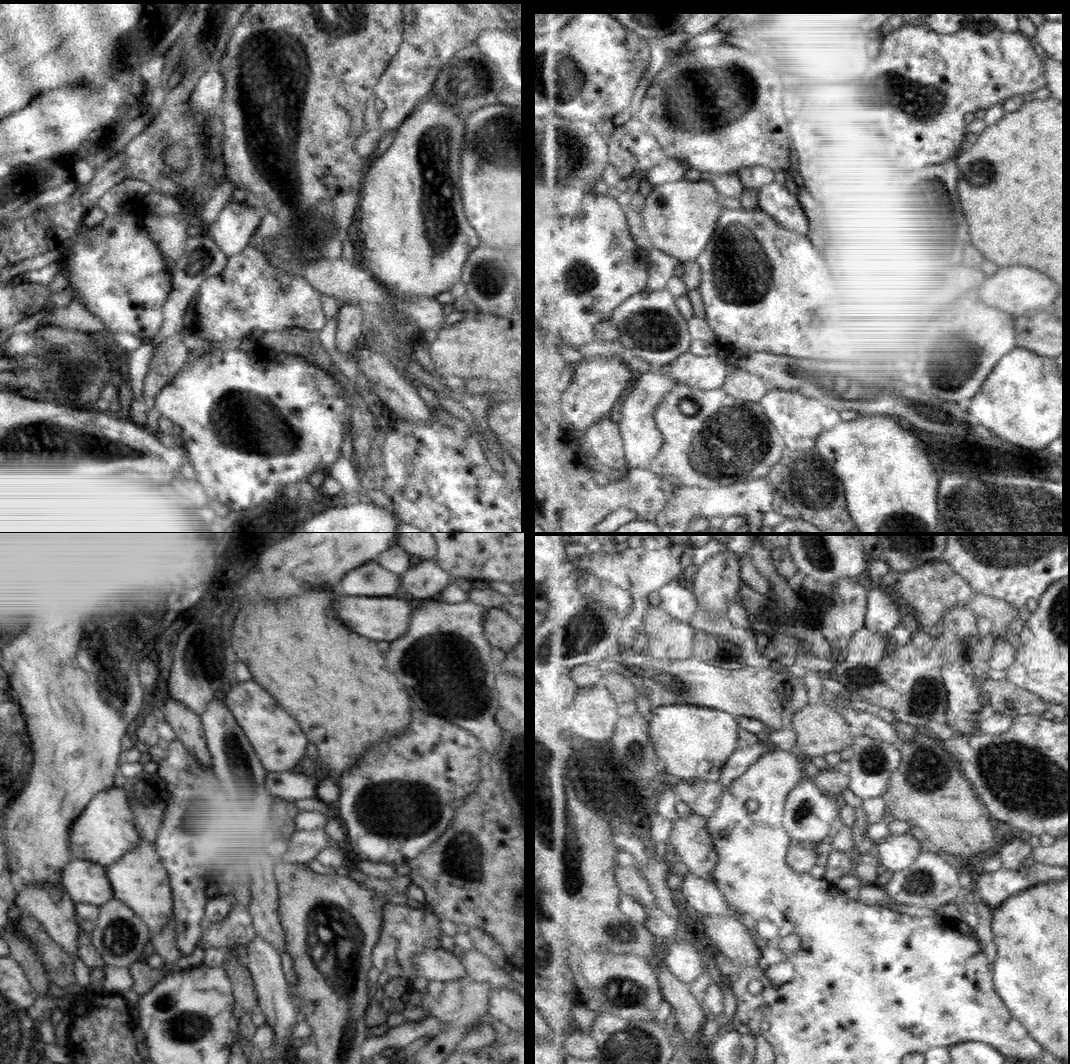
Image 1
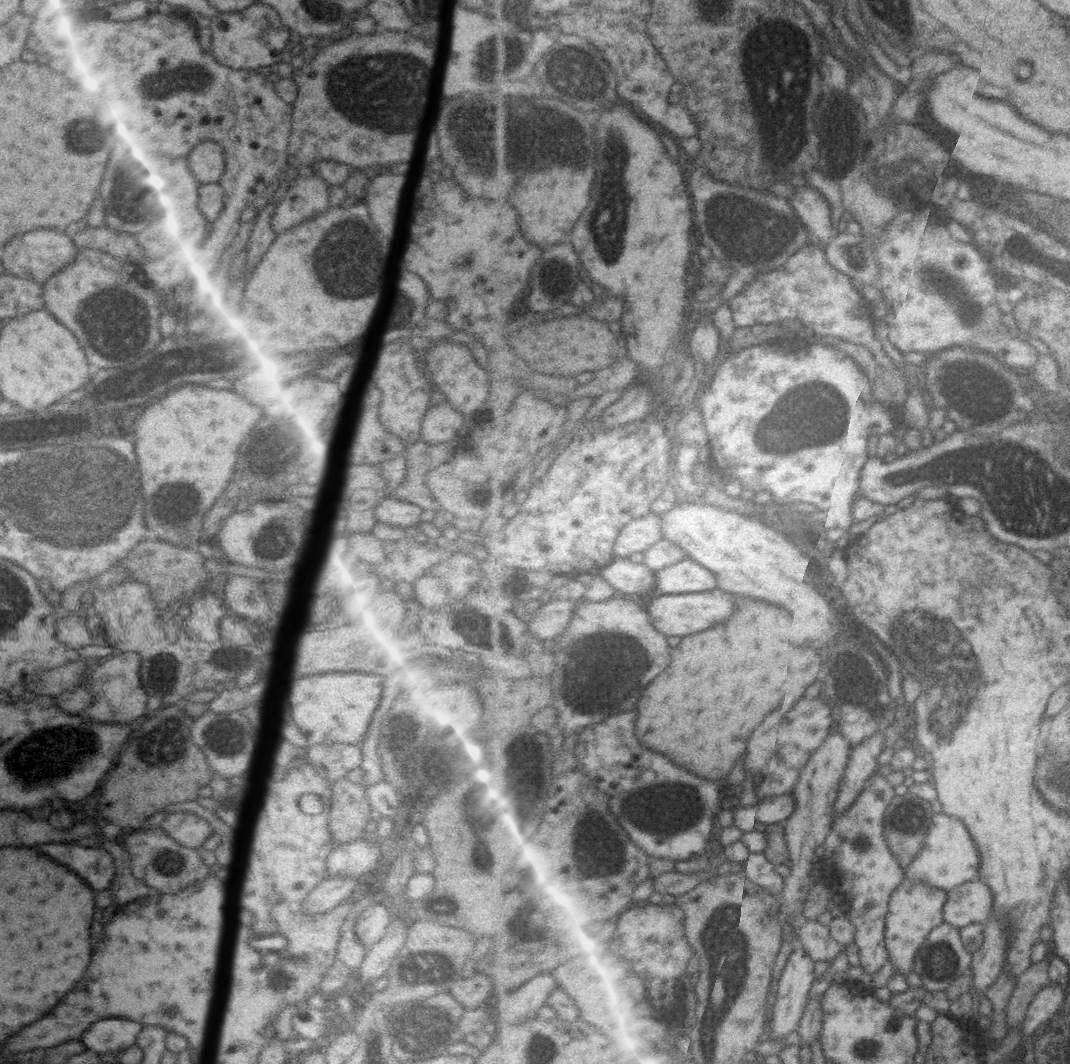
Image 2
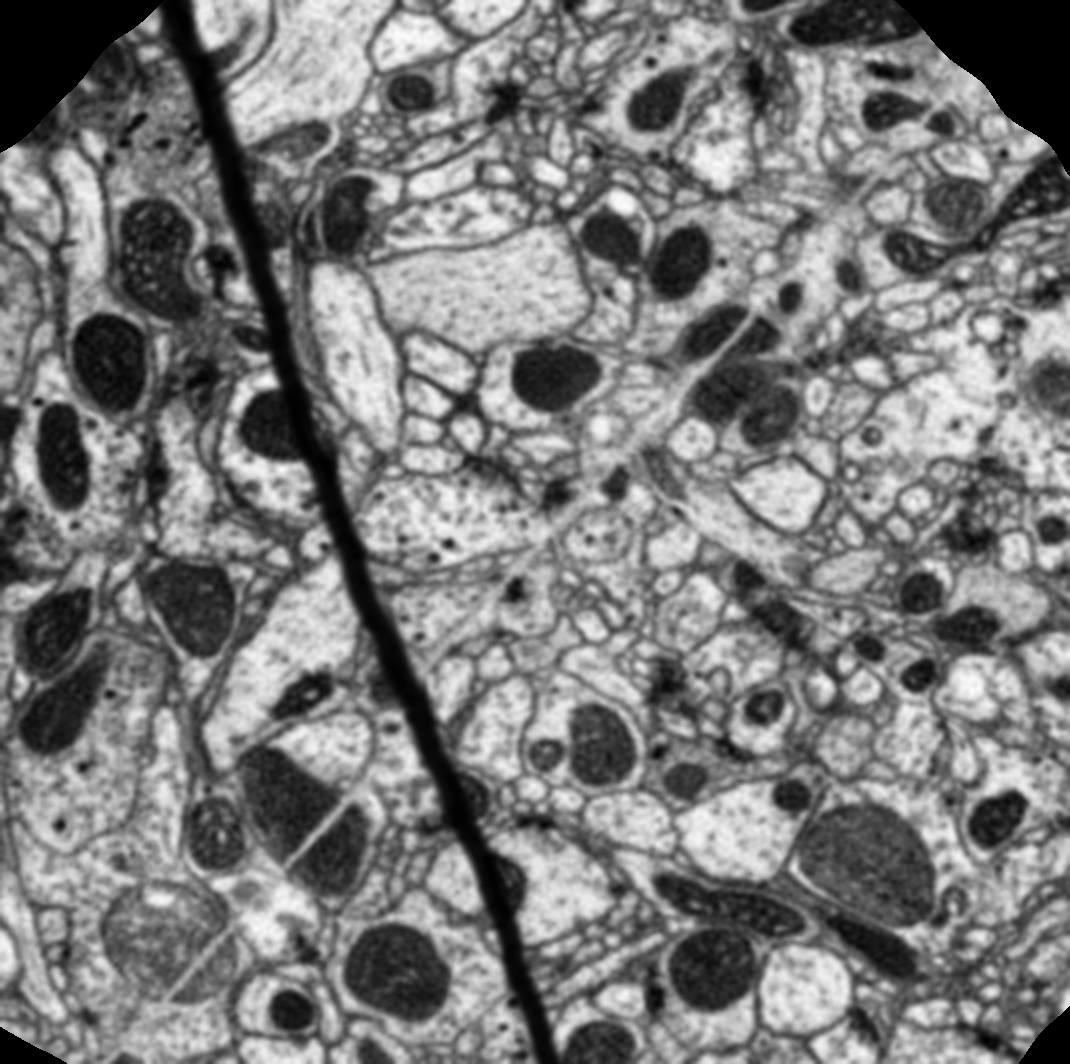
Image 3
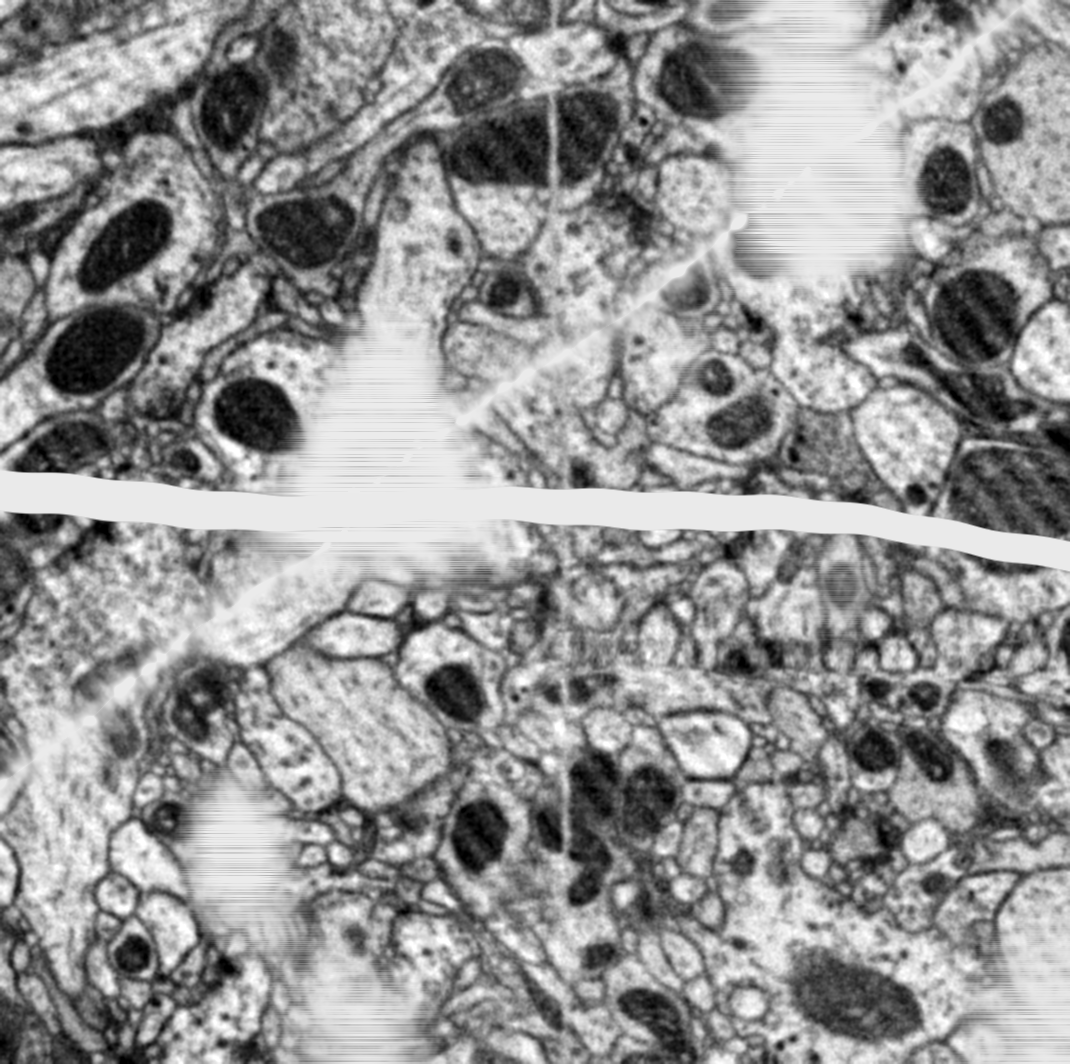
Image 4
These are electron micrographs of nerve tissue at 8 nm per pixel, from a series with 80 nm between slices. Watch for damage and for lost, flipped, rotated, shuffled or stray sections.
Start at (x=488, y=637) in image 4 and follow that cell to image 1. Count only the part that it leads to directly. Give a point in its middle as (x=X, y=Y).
(x=502, y=631)

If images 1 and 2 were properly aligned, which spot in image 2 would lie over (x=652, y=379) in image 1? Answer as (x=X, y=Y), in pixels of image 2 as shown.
(x=390, y=359)

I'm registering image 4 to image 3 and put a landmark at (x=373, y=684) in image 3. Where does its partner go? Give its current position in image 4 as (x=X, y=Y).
(x=491, y=279)

